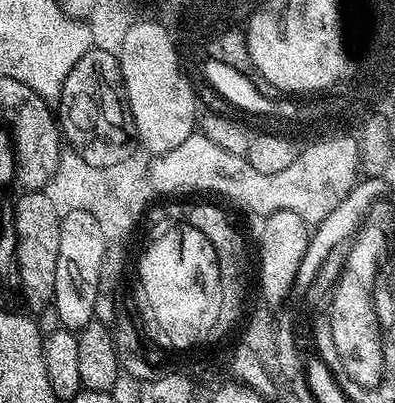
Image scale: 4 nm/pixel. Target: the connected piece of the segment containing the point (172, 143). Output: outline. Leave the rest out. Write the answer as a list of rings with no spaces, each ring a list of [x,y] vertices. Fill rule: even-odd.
[[[142,18],[133,24],[125,35],[123,48],[117,57],[122,71],[122,84],[126,88],[126,101],[134,119],[134,135],[137,143],[142,144],[150,154],[161,154],[168,150],[176,150],[184,138],[195,135],[196,116],[194,120],[194,92],[178,65],[178,52],[174,49],[175,37],[168,31],[167,25],[150,18]]]

